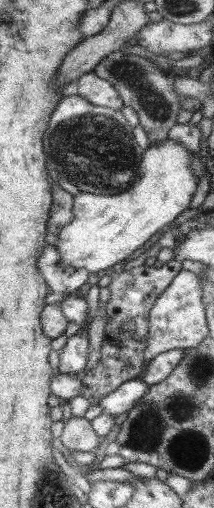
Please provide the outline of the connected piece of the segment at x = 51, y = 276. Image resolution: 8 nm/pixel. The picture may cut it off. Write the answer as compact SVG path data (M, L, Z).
M45 242L45 249L36 260L36 267L42 272L50 292L73 295L73 292L87 282L88 272L84 269L62 267L62 264L58 263L60 257L57 248Z

